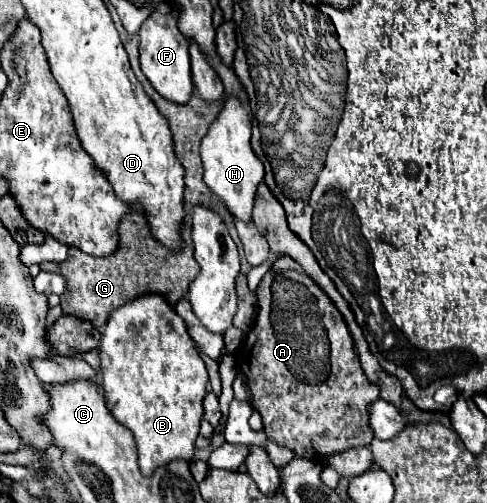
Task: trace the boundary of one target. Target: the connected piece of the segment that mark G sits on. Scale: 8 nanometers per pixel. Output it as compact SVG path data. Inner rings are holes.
M131 211L119 225L121 245L115 255L93 257L77 247L69 247L69 257L63 263L41 263L41 271L55 271L65 275L69 287L61 295L61 307L65 315L93 323L95 329L103 329L109 313L127 301L157 293L169 299L169 305L175 307L179 299L185 297L189 283L199 275L199 263L193 257L193 239L191 225L185 223L181 231L181 247L171 251L151 235L151 227L145 211Z

